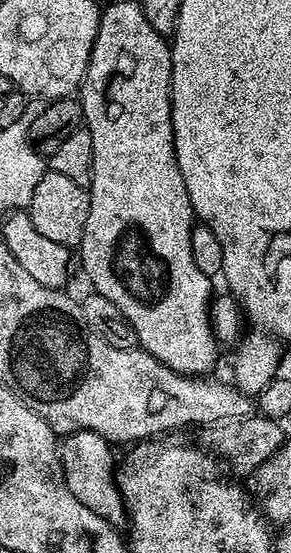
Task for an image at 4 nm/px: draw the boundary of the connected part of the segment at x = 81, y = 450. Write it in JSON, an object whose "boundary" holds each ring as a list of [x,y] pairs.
{"boundary":[[[75,431],[72,435],[63,436],[60,448],[60,464],[66,477],[66,485],[86,509],[98,513],[112,527],[123,528],[126,523],[124,498],[120,495],[120,486],[114,474],[114,459],[108,440],[93,431]]]}

